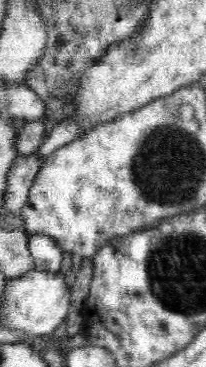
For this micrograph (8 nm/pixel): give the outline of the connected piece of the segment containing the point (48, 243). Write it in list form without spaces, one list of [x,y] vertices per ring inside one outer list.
[[[28,235],[28,250],[39,271],[58,273],[64,251],[55,240],[44,235]]]

